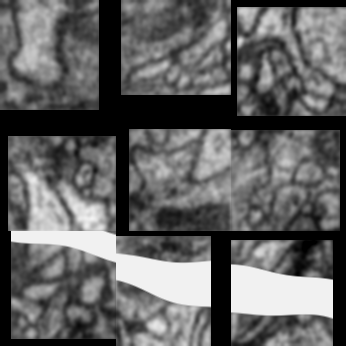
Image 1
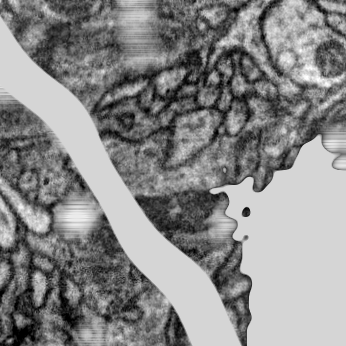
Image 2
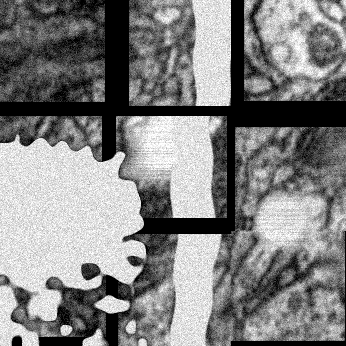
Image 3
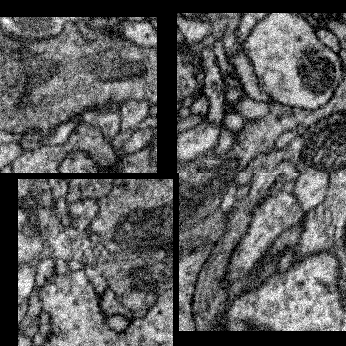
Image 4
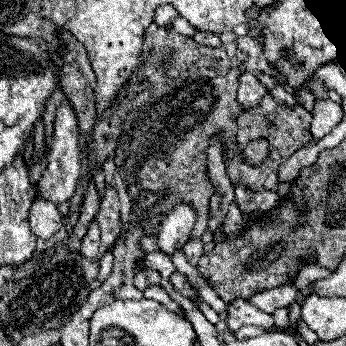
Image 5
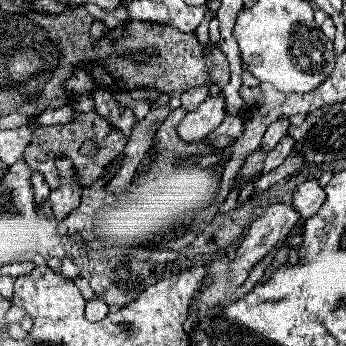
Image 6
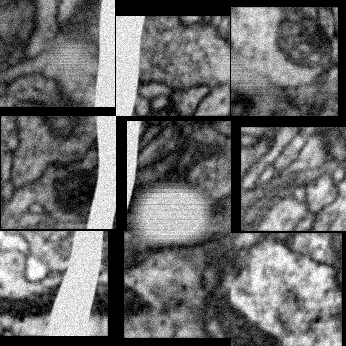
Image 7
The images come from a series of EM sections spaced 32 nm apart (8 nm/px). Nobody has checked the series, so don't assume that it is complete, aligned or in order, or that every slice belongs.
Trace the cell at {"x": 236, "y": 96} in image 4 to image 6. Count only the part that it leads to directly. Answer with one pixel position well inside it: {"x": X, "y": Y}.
{"x": 7, "y": 59}

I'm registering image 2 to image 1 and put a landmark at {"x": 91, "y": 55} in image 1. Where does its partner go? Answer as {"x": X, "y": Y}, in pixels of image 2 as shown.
{"x": 92, "y": 62}

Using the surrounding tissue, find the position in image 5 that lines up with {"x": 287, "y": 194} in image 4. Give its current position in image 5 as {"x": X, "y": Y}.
{"x": 61, "y": 198}

